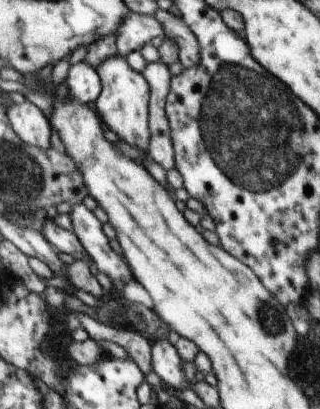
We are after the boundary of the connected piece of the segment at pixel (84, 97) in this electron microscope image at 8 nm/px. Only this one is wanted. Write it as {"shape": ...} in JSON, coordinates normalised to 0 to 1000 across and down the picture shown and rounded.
{"shape":[[[266,149],[216,166],[203,203],[219,237],[256,254],[291,252],[319,220],[309,181]]]}

